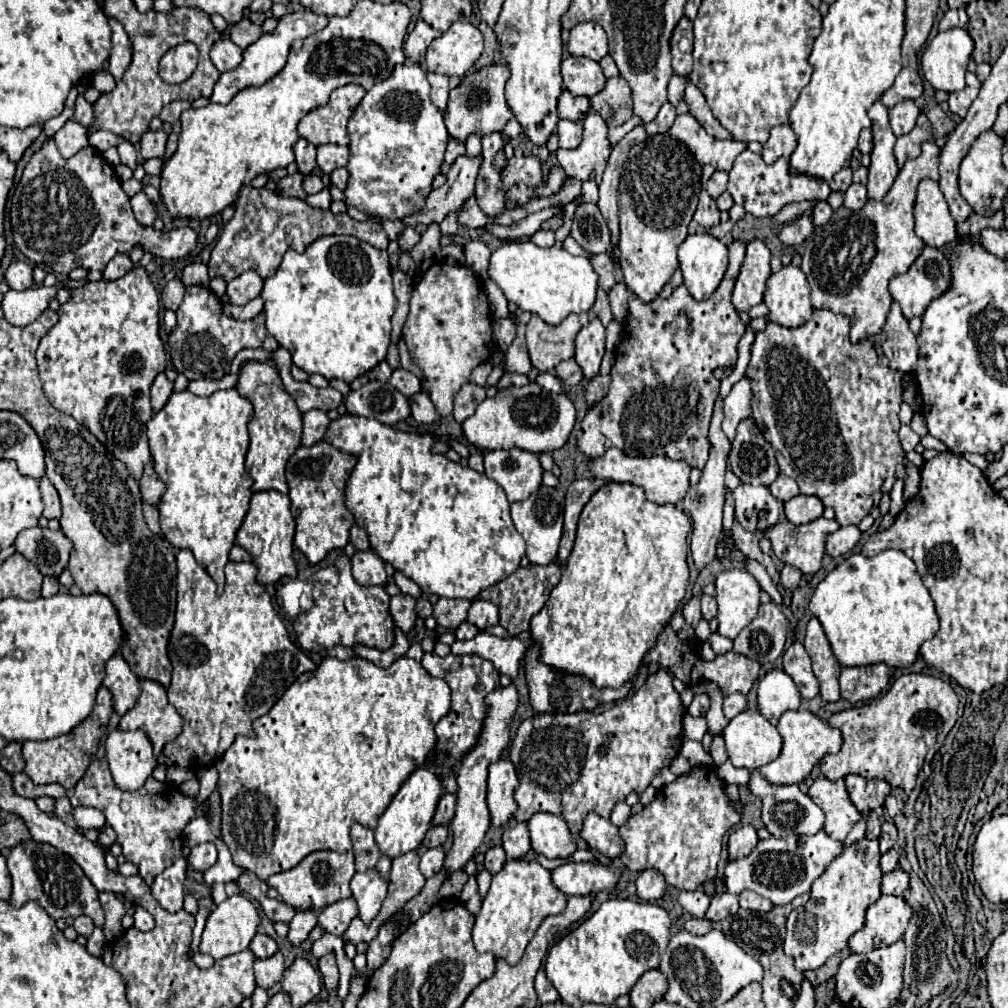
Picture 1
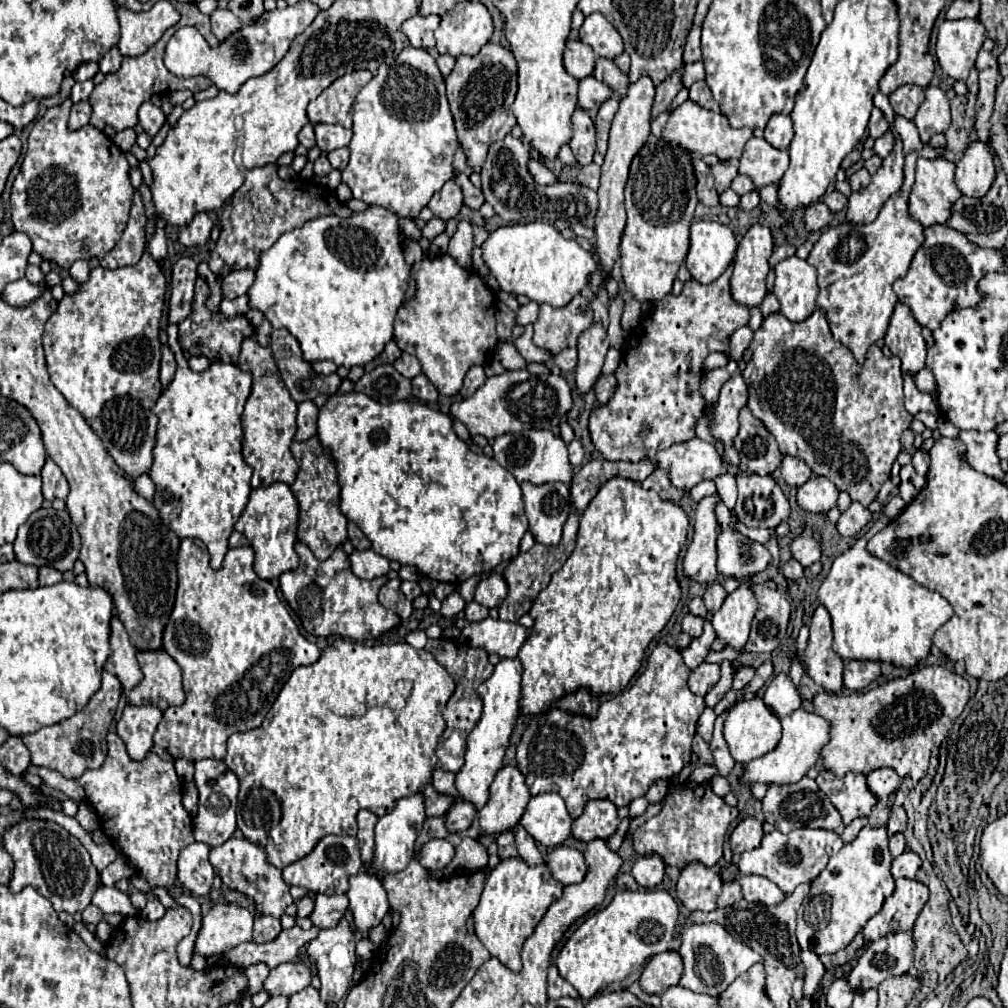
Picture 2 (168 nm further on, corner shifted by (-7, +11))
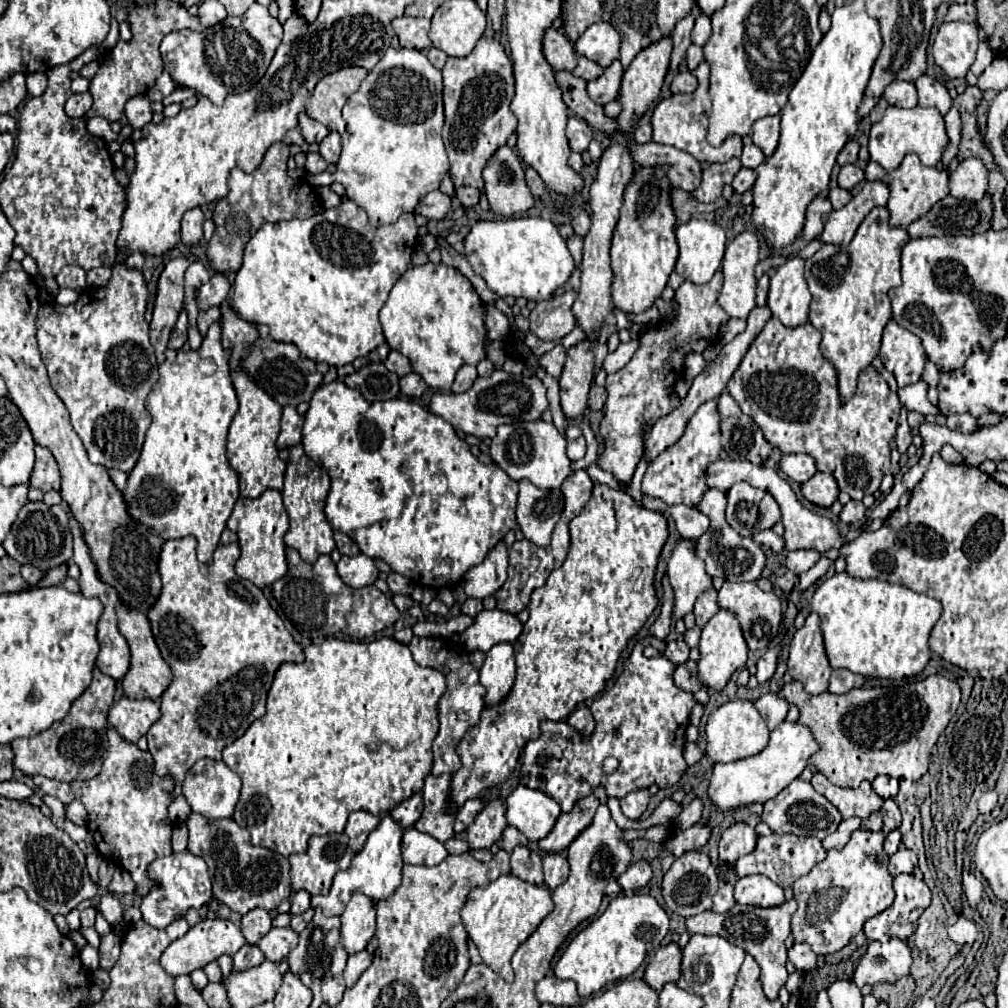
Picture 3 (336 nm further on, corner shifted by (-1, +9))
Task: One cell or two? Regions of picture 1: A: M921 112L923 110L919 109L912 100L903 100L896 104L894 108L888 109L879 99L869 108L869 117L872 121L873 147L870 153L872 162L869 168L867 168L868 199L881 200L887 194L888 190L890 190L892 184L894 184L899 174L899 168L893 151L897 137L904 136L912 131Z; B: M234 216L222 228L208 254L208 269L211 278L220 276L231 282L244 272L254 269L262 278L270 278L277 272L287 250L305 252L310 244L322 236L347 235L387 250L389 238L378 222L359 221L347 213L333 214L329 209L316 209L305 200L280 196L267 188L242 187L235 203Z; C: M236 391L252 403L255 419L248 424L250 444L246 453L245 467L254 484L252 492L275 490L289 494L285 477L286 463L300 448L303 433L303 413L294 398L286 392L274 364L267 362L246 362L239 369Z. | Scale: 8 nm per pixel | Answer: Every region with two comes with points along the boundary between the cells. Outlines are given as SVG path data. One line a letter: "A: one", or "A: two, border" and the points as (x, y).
A: two, border (889, 109), (888, 121), (896, 137)
B: one
C: one

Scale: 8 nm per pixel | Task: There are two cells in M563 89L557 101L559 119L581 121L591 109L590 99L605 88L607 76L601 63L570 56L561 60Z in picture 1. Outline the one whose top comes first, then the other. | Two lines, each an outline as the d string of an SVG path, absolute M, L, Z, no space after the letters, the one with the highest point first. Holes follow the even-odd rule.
M570 56L561 60L563 89L572 96L592 99L605 88L607 76L601 63L591 58Z
M562 89L557 101L557 113L559 119L581 121L585 119L591 109L589 98L585 96L572 96L570 92Z

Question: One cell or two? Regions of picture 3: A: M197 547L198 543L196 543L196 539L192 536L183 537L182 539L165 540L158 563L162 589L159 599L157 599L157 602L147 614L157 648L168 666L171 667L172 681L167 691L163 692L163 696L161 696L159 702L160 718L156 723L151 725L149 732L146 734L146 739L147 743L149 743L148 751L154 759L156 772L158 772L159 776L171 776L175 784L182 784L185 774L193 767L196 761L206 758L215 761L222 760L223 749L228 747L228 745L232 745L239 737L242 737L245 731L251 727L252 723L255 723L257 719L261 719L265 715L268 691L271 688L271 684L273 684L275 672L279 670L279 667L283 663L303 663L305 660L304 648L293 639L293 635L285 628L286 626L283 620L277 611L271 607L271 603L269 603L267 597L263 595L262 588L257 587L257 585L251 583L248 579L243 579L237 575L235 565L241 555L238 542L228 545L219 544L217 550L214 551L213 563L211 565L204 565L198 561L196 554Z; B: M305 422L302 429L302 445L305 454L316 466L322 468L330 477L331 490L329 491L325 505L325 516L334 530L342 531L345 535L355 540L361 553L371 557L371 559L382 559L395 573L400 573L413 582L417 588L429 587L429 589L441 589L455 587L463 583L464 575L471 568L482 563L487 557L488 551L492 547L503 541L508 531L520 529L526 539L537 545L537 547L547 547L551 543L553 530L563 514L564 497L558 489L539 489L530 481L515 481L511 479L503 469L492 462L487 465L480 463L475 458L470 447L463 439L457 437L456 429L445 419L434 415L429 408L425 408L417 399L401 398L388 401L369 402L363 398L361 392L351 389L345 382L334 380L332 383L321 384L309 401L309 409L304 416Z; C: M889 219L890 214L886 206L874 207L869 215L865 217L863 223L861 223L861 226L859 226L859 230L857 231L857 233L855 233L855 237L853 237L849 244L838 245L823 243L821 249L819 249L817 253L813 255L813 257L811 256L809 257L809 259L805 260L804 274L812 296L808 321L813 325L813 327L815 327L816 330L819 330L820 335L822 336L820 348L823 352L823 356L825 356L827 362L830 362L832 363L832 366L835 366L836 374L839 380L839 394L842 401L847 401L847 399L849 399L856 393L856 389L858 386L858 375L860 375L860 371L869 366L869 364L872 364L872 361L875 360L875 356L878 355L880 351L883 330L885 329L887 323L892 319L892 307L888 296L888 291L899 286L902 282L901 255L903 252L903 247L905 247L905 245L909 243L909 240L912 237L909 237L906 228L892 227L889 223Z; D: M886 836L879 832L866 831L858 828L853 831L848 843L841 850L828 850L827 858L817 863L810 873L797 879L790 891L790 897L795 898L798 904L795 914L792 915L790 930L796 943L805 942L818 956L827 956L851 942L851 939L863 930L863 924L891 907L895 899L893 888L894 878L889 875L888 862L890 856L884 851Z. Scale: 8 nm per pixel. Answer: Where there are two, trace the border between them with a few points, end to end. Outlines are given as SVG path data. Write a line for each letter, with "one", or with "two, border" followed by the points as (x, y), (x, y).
A: one
B: two, border (518, 482), (515, 515), (520, 528)
C: one
D: one

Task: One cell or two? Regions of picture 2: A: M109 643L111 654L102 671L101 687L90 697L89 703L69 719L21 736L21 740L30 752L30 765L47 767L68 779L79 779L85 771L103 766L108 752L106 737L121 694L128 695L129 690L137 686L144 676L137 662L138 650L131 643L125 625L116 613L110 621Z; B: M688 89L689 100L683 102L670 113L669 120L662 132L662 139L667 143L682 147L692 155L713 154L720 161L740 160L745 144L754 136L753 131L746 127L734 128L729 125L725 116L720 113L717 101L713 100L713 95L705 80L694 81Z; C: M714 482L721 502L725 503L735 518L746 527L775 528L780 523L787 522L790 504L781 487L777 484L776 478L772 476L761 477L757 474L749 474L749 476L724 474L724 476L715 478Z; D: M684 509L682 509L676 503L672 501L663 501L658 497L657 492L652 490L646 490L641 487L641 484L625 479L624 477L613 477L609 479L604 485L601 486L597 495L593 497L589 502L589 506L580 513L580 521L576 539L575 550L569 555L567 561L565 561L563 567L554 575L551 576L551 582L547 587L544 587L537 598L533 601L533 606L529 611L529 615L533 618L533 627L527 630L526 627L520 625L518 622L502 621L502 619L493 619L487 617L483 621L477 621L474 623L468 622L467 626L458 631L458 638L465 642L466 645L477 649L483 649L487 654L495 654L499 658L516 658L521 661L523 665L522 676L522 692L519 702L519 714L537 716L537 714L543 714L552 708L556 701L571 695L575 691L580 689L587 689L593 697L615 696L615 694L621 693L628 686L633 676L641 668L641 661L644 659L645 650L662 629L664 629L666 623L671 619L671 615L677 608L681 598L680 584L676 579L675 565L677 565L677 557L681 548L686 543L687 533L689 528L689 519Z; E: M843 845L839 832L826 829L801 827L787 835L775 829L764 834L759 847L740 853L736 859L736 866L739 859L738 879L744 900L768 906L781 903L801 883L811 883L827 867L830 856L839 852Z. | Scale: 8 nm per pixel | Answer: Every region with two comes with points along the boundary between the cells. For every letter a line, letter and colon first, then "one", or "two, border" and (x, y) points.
A: two, border (104, 670), (106, 669), (120, 682), (123, 692)
B: two, border (689, 100), (704, 106), (719, 112)
C: two, border (736, 476), (737, 495), (733, 511)
D: two, border (528, 630), (526, 638), (518, 649), (516, 658)
E: two, border (739, 875), (751, 873), (766, 876), (786, 894)

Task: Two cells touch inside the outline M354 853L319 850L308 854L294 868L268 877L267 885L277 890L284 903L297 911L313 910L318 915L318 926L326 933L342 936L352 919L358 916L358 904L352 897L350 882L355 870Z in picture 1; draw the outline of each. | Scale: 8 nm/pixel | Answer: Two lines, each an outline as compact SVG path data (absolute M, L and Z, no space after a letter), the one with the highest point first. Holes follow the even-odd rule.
M319 850L308 854L294 868L268 877L267 885L275 888L282 901L293 906L297 911L313 910L319 913L338 900L352 897L350 882L356 872L354 865L352 851L339 853Z
M355 898L338 900L317 913L318 926L324 928L326 933L341 937L352 923L352 919L358 916L358 913L358 904Z

